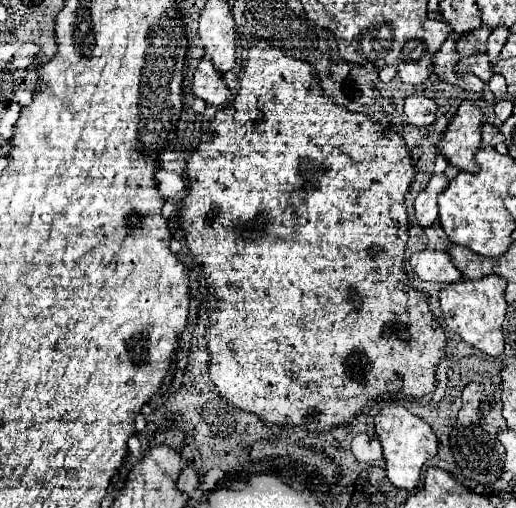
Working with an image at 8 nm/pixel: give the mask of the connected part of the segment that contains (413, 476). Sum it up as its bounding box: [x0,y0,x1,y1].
[375,404,437,490]

